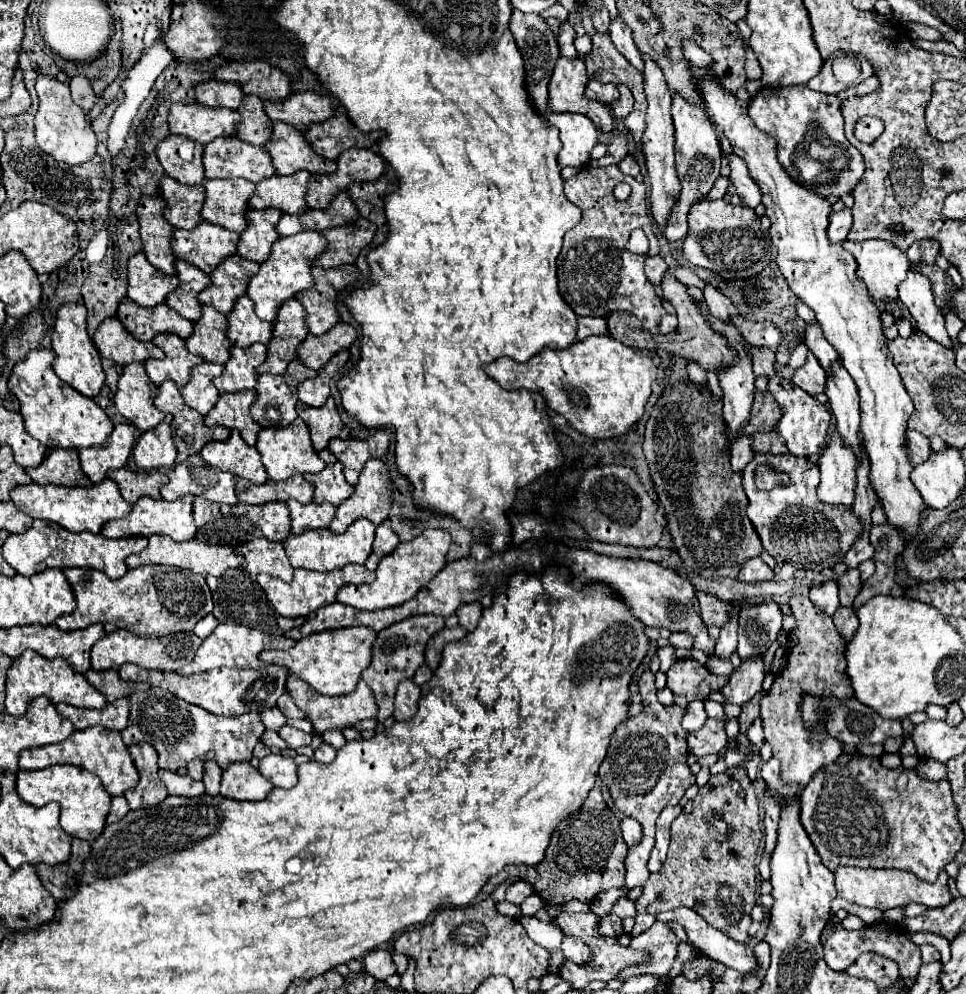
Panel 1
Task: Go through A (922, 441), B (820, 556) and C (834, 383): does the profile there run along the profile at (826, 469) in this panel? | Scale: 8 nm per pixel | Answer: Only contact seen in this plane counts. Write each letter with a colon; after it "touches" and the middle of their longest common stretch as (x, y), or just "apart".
A: apart
B: touches (823, 501)
C: touches (847, 445)

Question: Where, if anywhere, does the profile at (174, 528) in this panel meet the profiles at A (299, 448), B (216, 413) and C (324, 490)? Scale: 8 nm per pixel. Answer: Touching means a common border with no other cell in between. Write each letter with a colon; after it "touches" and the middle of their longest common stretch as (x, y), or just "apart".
A: apart
B: apart
C: apart

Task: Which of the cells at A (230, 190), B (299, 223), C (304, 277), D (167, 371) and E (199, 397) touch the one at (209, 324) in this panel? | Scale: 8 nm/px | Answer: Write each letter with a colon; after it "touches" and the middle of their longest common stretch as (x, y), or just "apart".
A: apart
B: apart
C: apart
D: touches (192, 353)
E: touches (214, 362)

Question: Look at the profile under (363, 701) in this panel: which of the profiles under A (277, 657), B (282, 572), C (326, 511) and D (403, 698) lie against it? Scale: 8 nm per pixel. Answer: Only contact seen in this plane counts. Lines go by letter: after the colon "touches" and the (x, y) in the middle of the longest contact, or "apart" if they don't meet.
A: touches (319, 691)
B: apart
C: apart
D: apart

